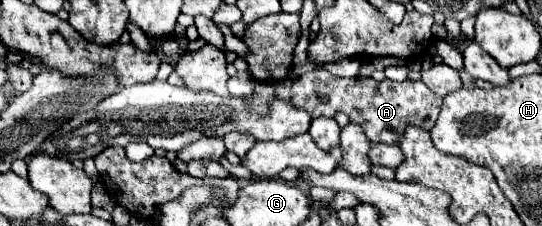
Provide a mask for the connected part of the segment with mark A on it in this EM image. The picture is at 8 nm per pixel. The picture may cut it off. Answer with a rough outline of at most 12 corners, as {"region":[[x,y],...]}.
{"region":[[324,69],[292,83],[312,119],[346,113],[372,143],[406,123],[432,129],[438,95],[422,81],[342,79]]}

